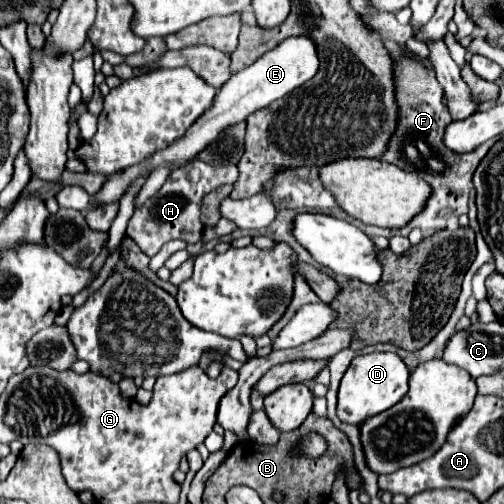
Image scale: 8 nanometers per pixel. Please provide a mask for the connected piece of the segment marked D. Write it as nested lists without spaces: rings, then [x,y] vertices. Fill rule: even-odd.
[[[376,352],[376,354],[356,356],[350,362],[350,366],[340,382],[338,410],[336,410],[338,418],[346,424],[360,426],[366,418],[392,408],[408,392],[408,376],[410,376],[410,372],[408,372],[406,364],[394,352]]]

